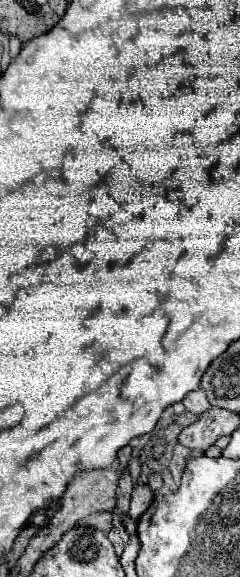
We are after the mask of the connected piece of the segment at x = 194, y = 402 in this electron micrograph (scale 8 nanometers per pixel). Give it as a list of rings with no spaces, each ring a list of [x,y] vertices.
[[[196,389],[192,391],[188,397],[184,397],[184,407],[190,411],[190,413],[196,413],[196,415],[202,415],[204,411],[208,411],[210,407],[210,401],[206,399],[206,393],[202,389]]]

